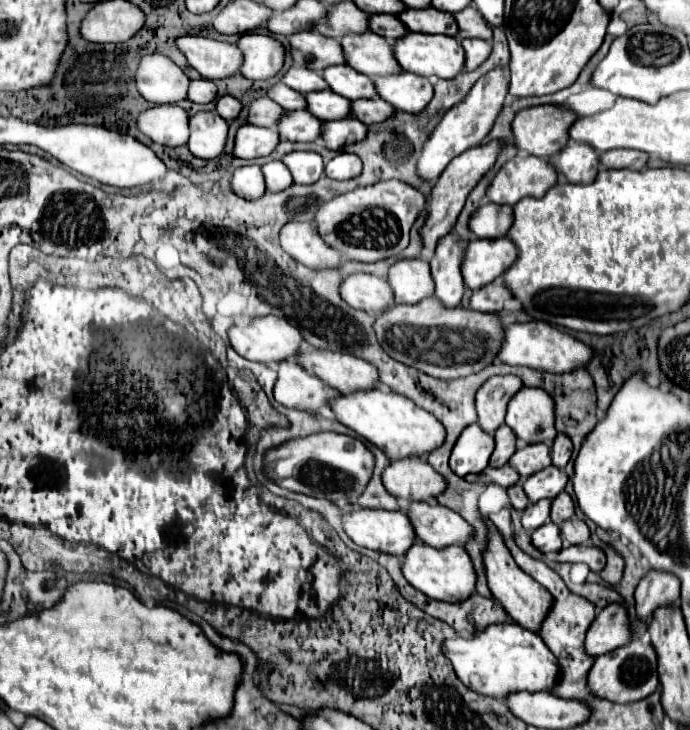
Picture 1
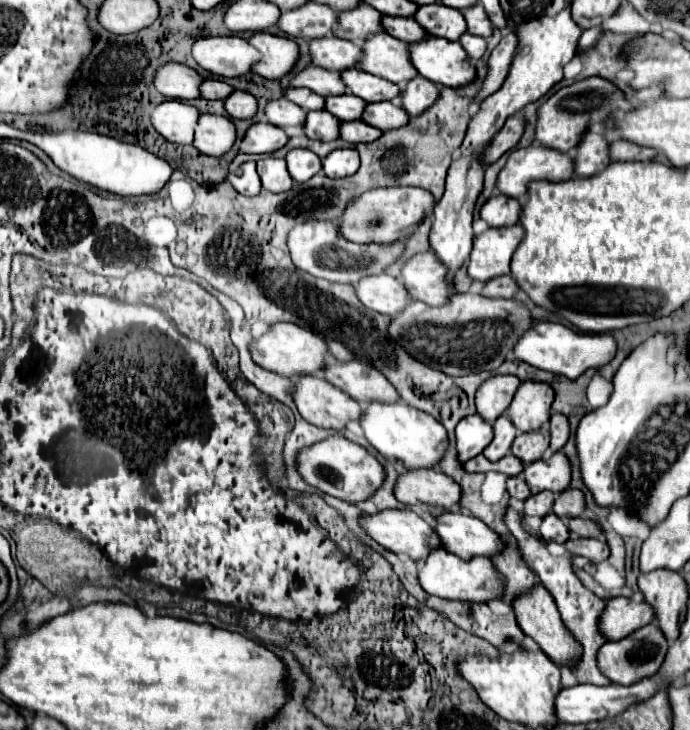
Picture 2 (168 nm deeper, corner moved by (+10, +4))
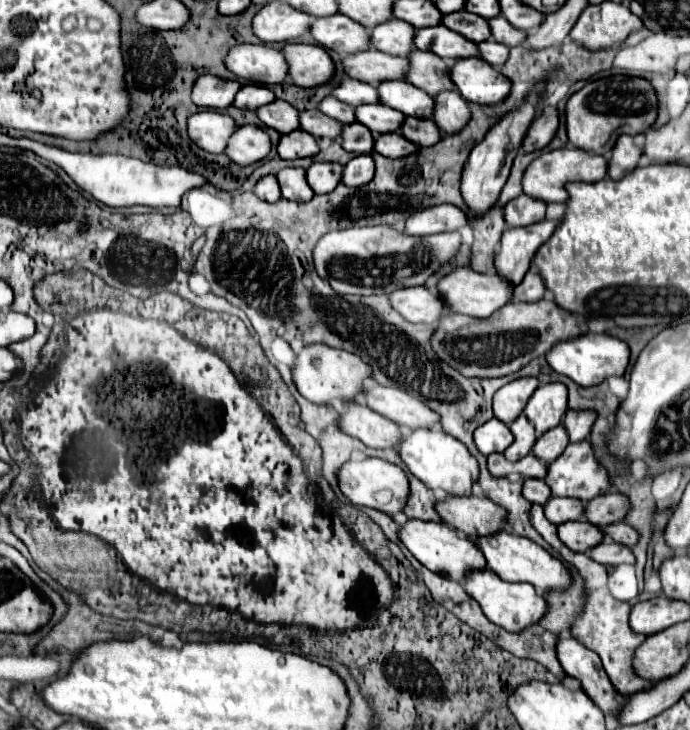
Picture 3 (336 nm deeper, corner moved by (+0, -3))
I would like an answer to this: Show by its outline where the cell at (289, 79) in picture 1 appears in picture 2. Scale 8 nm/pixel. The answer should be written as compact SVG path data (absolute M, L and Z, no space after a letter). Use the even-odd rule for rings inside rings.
M308 66L306 70L298 72L292 78L292 86L310 88L312 92L316 92L320 96L338 96L338 94L348 92L346 84L340 78L340 72L324 70L324 68L318 68L318 66Z

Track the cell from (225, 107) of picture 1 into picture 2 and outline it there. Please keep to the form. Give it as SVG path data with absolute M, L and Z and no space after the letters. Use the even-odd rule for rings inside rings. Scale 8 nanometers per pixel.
M236 90L226 98L226 112L232 118L254 118L258 112L258 100L248 92Z

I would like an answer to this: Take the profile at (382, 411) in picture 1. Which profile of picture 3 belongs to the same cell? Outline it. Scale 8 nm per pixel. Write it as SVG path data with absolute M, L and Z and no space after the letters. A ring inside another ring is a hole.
M422 427L402 433L396 451L410 473L424 481L430 489L444 489L448 495L470 495L472 483L478 477L478 463L458 439L444 433L440 427Z

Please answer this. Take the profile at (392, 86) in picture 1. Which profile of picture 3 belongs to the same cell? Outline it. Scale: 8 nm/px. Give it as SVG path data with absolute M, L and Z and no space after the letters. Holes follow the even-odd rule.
M442 91L434 97L434 123L444 133L456 133L470 119L468 103L458 95L458 91Z

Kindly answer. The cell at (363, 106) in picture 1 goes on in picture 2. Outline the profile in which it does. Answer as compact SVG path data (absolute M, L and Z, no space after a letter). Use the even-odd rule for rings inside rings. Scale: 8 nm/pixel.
M376 102L376 104L366 106L362 120L380 128L382 132L388 132L394 128L406 126L410 116L408 116L408 112L404 112L404 108L400 108L392 102Z

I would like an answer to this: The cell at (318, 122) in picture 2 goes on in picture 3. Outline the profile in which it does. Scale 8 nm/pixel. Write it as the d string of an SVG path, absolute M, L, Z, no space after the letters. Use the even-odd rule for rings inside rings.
M350 123L342 129L342 149L354 153L370 153L374 145L374 135L362 123Z

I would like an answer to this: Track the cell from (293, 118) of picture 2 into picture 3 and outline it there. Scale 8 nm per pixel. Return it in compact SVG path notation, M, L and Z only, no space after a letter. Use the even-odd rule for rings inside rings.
M312 109L312 111L300 113L300 129L314 135L314 137L336 139L342 131L342 125L336 123L336 119L330 119L326 115L322 115L318 109Z

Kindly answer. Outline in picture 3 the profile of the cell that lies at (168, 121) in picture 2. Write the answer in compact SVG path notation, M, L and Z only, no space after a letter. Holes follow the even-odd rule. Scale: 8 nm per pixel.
M218 111L194 113L188 119L190 139L208 153L222 153L234 129L236 129L236 123L228 115Z

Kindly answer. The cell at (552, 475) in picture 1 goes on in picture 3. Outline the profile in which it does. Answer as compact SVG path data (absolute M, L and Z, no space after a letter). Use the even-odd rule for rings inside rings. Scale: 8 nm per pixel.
M588 441L570 443L554 463L548 465L544 477L554 497L576 497L584 503L608 491L608 475L602 469Z

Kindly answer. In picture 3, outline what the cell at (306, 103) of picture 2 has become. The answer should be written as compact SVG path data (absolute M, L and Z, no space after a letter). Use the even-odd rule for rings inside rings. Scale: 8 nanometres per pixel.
M324 97L320 103L318 103L318 111L322 111L324 115L336 119L338 123L354 123L354 109L334 97Z

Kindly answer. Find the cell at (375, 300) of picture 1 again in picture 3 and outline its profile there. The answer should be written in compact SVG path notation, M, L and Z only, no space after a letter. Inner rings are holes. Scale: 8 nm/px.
M406 287L392 291L390 295L390 305L410 323L424 323L424 325L434 325L442 317L442 309L446 311L444 301L424 289L424 287Z

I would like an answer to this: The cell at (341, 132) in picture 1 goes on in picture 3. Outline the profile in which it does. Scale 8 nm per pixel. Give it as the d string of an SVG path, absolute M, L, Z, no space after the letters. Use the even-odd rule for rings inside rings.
M382 133L382 135L374 137L374 151L384 157L390 157L390 159L410 155L410 153L414 153L414 149L416 149L416 145L406 141L400 133Z

